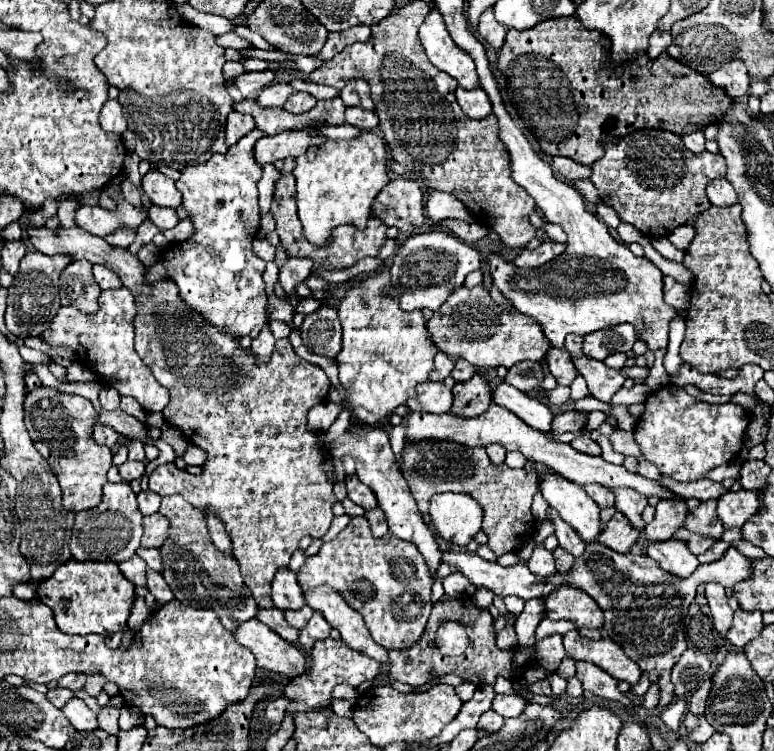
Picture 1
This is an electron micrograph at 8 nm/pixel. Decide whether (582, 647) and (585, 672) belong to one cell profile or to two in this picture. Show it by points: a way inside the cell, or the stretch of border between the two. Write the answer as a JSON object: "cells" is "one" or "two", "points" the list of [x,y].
{"cells":"two","points":[[575,661],[591,662],[592,664],[599,666],[603,671],[608,672],[610,676],[613,676],[615,678],[615,681],[618,681]]}

